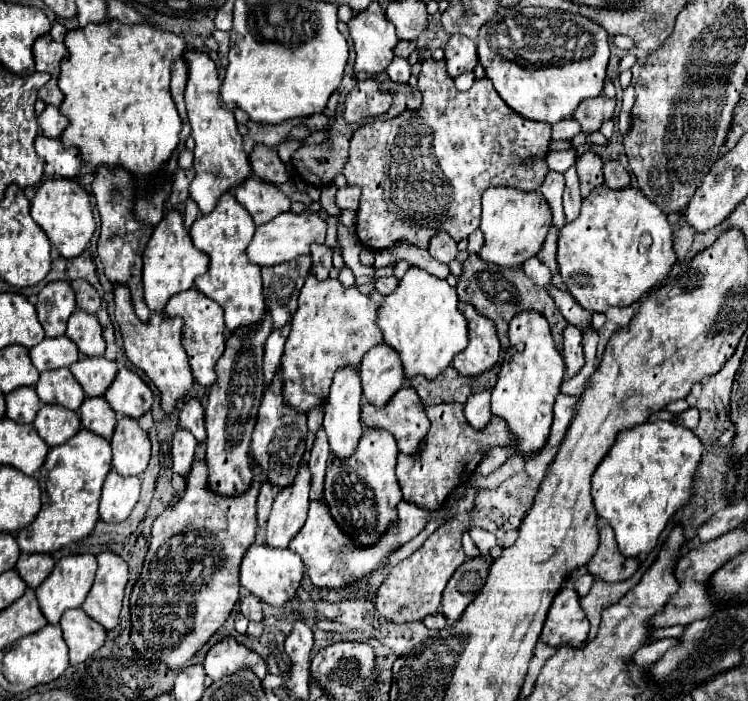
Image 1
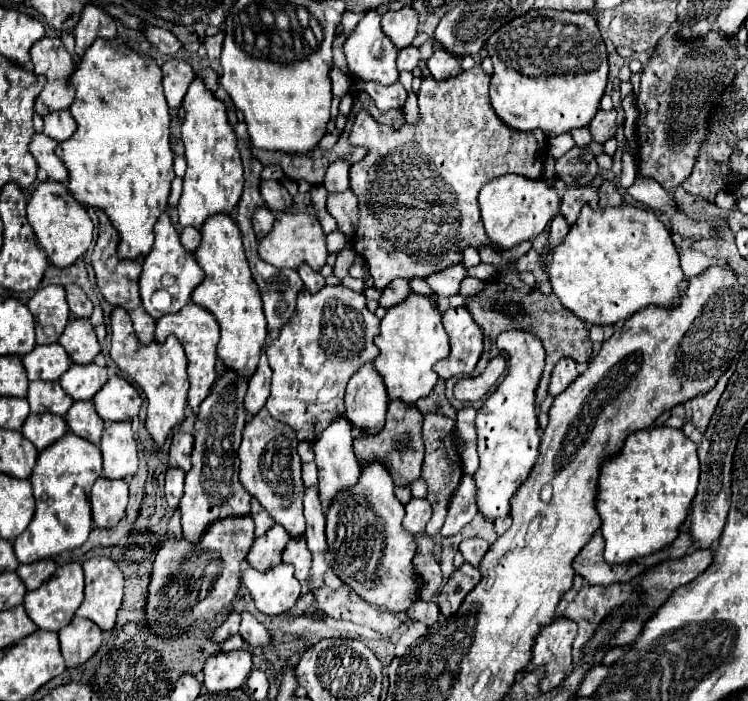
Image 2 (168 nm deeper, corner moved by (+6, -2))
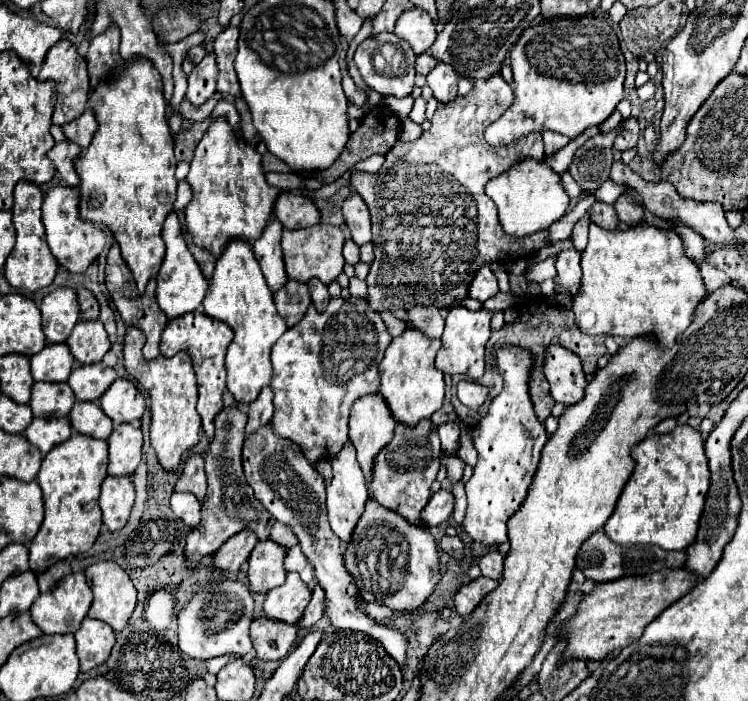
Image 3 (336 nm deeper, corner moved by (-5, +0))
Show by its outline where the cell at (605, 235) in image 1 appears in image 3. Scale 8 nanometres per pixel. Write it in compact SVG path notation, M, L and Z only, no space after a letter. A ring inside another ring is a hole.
M642 222L642 224L636 224L636 226L628 226L624 230L616 228L616 230L606 230L606 228L600 228L598 224L590 224L590 236L588 236L588 246L584 248L582 252L582 280L580 280L580 290L574 294L572 298L572 312L576 314L576 324L578 328L584 332L584 334L612 334L612 336L624 336L624 338L634 338L634 336L656 336L658 342L662 346L672 346L676 336L682 334L688 324L692 322L692 312L696 308L696 304L706 296L706 288L704 288L704 282L702 282L702 276L698 272L698 266L694 264L692 258L686 256L684 252L684 244L680 240L680 236L668 228L658 228L654 224L648 224L648 222Z

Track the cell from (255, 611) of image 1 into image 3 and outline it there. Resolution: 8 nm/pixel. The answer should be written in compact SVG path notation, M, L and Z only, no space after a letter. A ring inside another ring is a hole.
M254 618L250 624L250 638L256 656L262 660L282 660L294 646L298 628L272 618Z

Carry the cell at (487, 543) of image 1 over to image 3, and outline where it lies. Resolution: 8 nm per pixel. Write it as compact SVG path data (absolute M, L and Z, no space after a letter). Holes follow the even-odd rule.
M490 550L488 554L484 554L484 556L478 558L478 566L480 566L480 570L482 570L484 576L498 580L500 574L502 574L502 560L504 558L502 558L502 554L498 550Z

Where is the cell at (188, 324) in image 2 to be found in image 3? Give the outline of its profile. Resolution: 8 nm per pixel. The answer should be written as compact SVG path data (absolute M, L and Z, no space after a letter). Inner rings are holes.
M196 310L188 312L184 316L178 316L166 324L166 330L162 334L160 354L174 356L180 350L186 350L192 356L192 364L198 378L198 414L202 418L202 428L208 434L208 438L214 436L214 416L222 408L222 392L226 390L226 368L224 368L224 356L226 348L230 346L234 338L234 332L228 324Z

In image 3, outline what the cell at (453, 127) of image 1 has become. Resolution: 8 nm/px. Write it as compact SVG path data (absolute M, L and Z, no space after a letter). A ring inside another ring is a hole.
M500 74L480 78L476 80L474 90L466 96L456 96L448 104L440 102L432 118L432 128L422 132L418 140L396 142L376 174L356 172L352 176L354 190L364 198L372 214L372 244L376 258L366 284L368 302L376 312L390 310L392 306L406 310L412 304L436 304L438 308L448 308L454 300L466 298L468 280L472 280L476 268L482 268L490 262L512 262L546 246L546 232L524 236L524 240L512 240L512 236L504 236L496 216L496 204L488 200L484 192L486 182L512 168L512 164L518 164L526 158L544 160L544 142L540 132L532 132L524 140L508 144L508 148L492 148L486 144L484 128L500 118L510 102L512 88Z

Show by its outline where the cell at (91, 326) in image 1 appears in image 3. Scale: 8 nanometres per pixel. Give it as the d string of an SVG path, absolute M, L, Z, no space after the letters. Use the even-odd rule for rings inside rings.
M80 320L66 340L72 356L80 364L100 362L110 350L110 340L100 320Z

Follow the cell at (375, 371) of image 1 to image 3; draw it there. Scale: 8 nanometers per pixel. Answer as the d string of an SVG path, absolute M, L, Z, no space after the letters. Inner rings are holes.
M366 394L360 396L350 414L350 442L356 446L358 462L368 480L372 462L376 452L380 452L394 436L396 422L392 420L392 412L388 412L388 404L384 404L384 396Z

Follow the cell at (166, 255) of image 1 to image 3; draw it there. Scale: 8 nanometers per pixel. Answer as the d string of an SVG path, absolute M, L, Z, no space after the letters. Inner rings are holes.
M170 212L166 216L164 228L162 228L162 238L166 242L166 254L164 254L164 262L156 274L156 302L160 306L160 310L172 320L174 316L182 316L184 312L194 312L198 310L198 306L202 304L210 282L206 280L206 276L200 270L200 264L196 262L196 258L190 254L182 228L180 228L180 220L176 216L176 212Z

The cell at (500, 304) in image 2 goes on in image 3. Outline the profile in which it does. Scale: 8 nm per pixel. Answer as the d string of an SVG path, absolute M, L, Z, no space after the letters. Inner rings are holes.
M536 298L534 300L534 306L532 304L524 304L518 308L518 318L512 322L512 324L504 324L500 330L494 330L488 344L486 344L486 376L482 380L490 380L490 372L494 370L494 352L498 346L502 344L516 344L516 346L522 346L522 348L528 348L532 350L532 354L536 356L536 364L534 364L534 372L532 372L532 380L544 380L544 404L534 404L536 408L536 414L538 418L544 422L546 416L550 416L550 410L552 410L552 396L550 396L550 386L546 382L546 376L542 372L542 366L544 366L544 358L546 358L546 352L548 352L548 346L552 340L558 340L564 348L576 352L582 360L582 366L584 366L584 372L586 374L592 374L596 368L598 368L598 360L600 356L606 354L606 346L604 346L604 336L586 336L580 332L580 328L576 328L576 322L574 322L574 316L572 316L572 310L566 308L566 310L560 310L558 306L550 306L544 298ZM536 306L536 318L532 314L532 308Z

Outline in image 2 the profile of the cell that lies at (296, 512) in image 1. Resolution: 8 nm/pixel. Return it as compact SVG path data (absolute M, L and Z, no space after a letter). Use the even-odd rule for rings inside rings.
M273 526L265 536L257 538L247 554L247 562L255 570L269 570L281 562L281 552L289 542L289 534L281 526Z

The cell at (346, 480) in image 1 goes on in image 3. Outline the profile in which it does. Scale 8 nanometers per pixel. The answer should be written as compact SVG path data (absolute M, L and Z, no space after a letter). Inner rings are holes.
M368 500L344 552L344 566L364 600L384 604L394 612L420 608L434 592L440 568L434 536L426 526L408 522L400 512Z

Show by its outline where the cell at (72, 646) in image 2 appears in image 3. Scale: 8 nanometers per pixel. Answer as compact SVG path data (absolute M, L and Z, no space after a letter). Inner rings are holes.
M84 618L74 636L82 672L96 668L108 660L114 646L114 630L108 624L94 618Z

